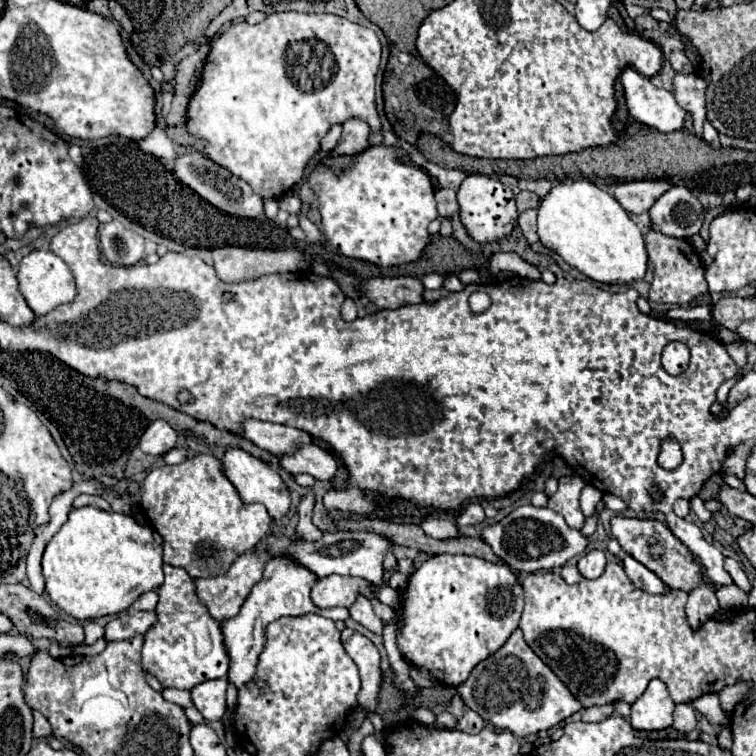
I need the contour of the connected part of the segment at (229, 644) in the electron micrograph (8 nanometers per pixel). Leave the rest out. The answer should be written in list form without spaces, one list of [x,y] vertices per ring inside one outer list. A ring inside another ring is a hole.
[[[286,557],[270,559],[264,567],[264,577],[258,581],[248,599],[244,601],[240,613],[232,619],[222,621],[222,635],[224,635],[224,647],[230,657],[230,671],[228,671],[228,681],[240,689],[246,683],[250,683],[256,675],[256,663],[260,659],[260,651],[264,651],[266,643],[266,627],[268,623],[280,619],[280,617],[298,617],[298,615],[308,615],[308,613],[318,613],[322,617],[328,617],[332,621],[345,621],[350,617],[349,611],[344,607],[320,609],[312,603],[310,599],[310,585],[316,583],[316,575],[310,573],[308,569],[292,563]]]

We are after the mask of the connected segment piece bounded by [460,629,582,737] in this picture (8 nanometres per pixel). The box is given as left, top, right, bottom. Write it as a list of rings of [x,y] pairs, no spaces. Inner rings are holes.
[[[520,629],[510,635],[500,651],[480,661],[472,669],[466,683],[460,685],[460,697],[484,721],[490,721],[496,729],[508,729],[518,737],[528,737],[552,729],[582,709],[582,705],[570,695],[566,685],[526,645]]]

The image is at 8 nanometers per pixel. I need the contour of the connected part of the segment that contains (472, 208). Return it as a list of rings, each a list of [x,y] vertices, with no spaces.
[[[468,175],[458,189],[458,203],[460,203],[460,219],[464,227],[480,243],[498,241],[510,235],[518,219],[516,201],[514,201],[512,191],[488,175]]]

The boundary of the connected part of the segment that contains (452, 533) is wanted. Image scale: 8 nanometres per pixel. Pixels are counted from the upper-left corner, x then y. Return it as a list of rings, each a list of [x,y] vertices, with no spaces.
[[[426,519],[422,521],[422,529],[428,537],[434,537],[434,539],[440,539],[440,541],[448,541],[448,539],[454,539],[454,537],[460,537],[460,531],[456,529],[454,521],[452,519]]]

